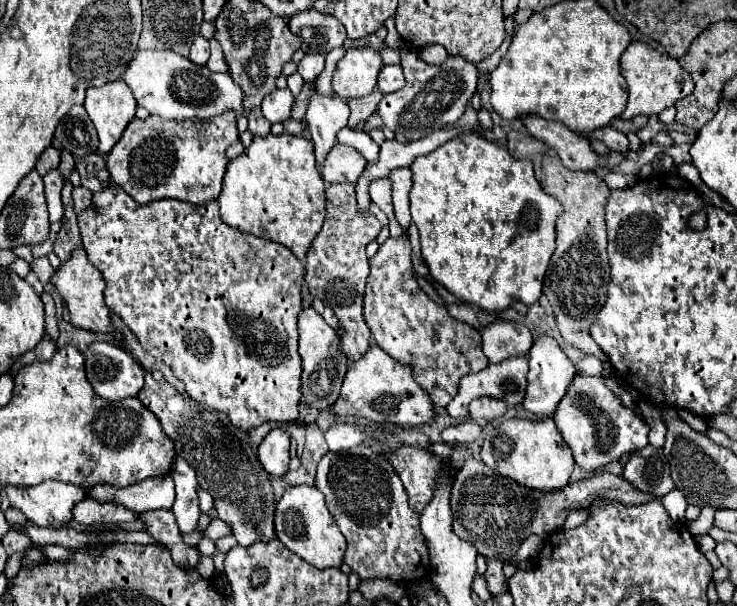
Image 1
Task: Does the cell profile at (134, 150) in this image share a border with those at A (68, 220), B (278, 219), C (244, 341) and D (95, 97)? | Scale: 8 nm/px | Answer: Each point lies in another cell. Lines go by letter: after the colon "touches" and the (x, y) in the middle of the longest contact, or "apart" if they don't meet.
A: apart
B: touches (222, 180)
C: touches (160, 199)
D: touches (119, 137)

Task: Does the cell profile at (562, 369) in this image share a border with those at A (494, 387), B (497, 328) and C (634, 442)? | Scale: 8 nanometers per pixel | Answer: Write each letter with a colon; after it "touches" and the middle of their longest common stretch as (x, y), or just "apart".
A: touches (526, 379)
B: touches (530, 348)
C: touches (564, 394)

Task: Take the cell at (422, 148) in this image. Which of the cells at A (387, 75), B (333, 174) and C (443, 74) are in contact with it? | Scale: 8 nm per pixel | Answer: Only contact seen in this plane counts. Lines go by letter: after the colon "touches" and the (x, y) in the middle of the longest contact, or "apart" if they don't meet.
A: apart
B: touches (362, 174)
C: touches (432, 132)

